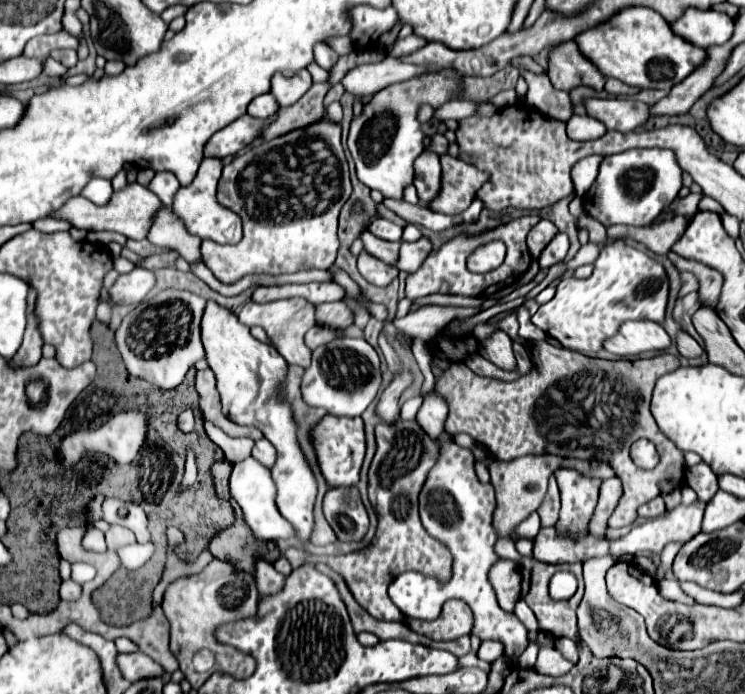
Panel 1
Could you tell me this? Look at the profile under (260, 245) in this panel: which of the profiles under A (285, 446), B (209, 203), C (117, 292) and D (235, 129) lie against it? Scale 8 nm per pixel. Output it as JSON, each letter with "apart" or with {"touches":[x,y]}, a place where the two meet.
{"A":"apart","B":{"touches":[225,208]},"C":"apart","D":{"touches":[247,147]}}

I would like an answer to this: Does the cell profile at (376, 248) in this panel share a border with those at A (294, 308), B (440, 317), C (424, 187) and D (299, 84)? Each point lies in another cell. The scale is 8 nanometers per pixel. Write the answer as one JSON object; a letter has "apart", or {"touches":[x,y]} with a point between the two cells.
{"A":"apart","B":"apart","C":"apart","D":"apart"}

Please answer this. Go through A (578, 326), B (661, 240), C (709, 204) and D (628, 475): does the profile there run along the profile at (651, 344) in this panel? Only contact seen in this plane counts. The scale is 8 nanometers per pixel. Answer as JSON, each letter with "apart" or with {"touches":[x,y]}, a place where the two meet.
{"A":{"touches":[628,320]},"B":"apart","C":"apart","D":{"touches":[634,357]}}

